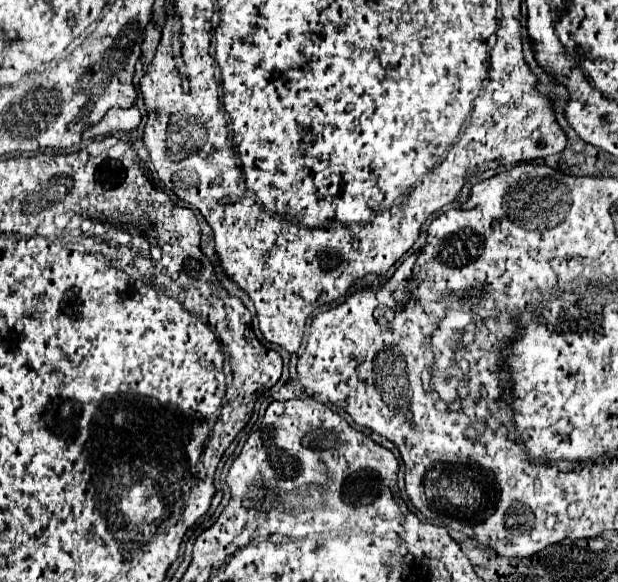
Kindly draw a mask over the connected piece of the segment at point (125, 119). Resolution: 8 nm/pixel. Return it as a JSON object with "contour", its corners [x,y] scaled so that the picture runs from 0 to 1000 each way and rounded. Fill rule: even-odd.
{"contour":[[[183,184],[170,194],[170,204],[163,204],[163,211],[141,218],[141,225],[134,229],[131,239],[144,242],[144,239],[154,239],[154,235],[180,232],[186,225],[212,225],[225,215],[225,208],[228,208],[228,194],[225,194],[222,184],[209,184],[209,187]]]}

